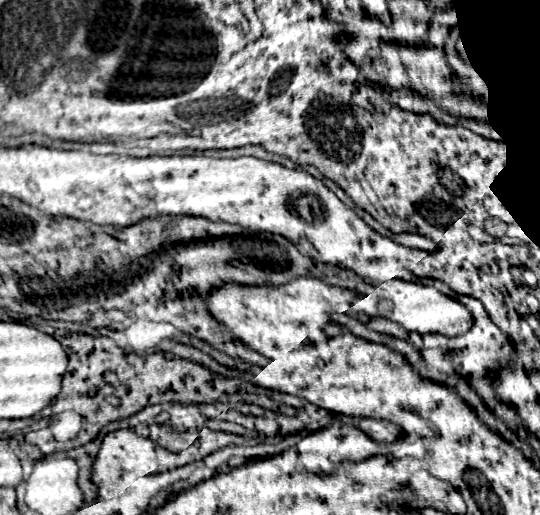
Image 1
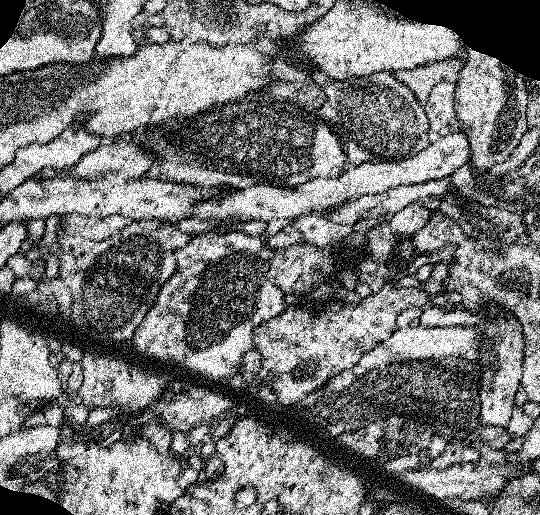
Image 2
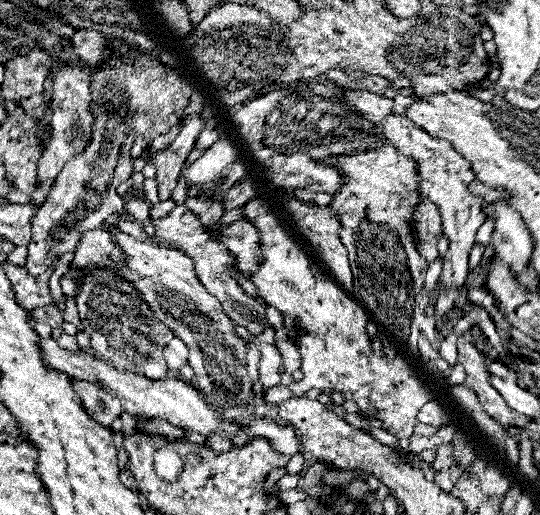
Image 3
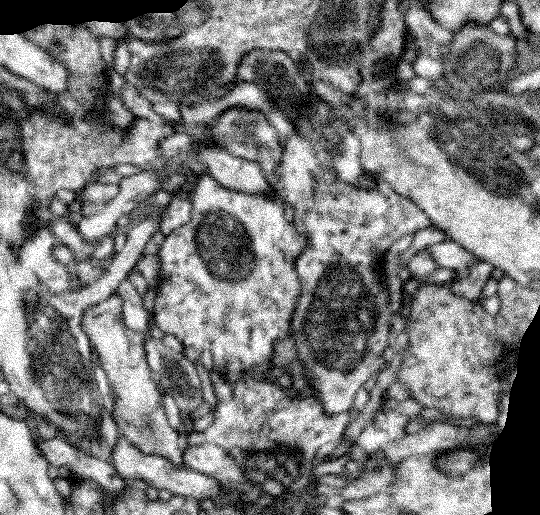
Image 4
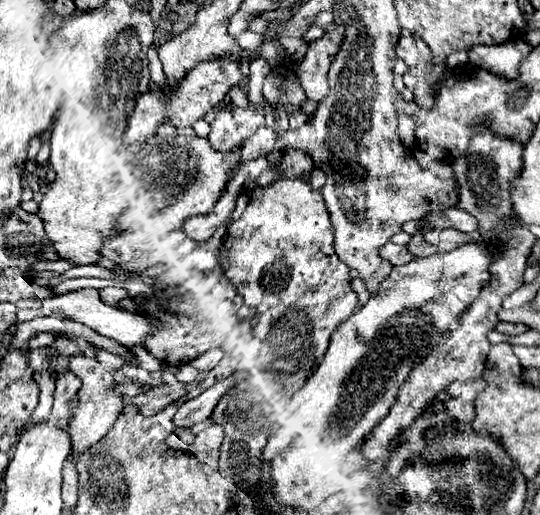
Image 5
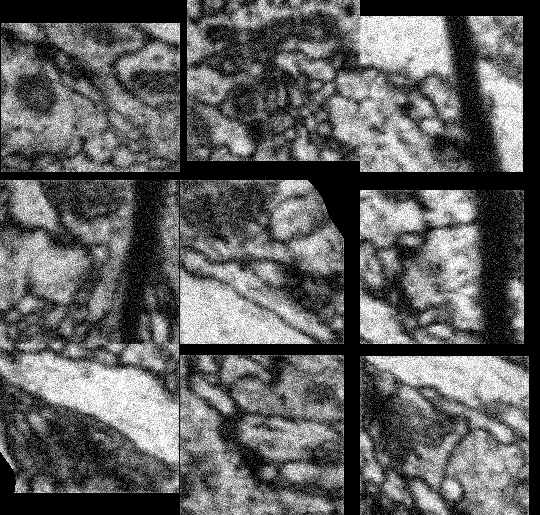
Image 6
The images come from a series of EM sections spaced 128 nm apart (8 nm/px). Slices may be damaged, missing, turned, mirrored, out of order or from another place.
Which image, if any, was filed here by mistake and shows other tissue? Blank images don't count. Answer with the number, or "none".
1

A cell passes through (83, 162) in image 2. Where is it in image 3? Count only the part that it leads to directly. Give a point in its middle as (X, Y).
(445, 178)

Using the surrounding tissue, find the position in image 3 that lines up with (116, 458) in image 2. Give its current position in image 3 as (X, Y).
(375, 502)

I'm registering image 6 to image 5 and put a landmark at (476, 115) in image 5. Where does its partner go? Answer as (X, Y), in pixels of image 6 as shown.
(148, 83)

